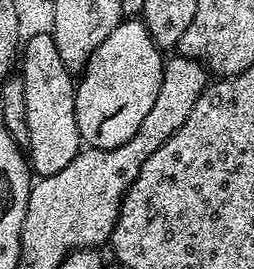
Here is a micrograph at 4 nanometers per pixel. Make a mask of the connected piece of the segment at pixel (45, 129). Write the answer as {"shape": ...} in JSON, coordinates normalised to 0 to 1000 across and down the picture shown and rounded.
{"shape":[[[205,126],[94,149],[75,204],[75,275],[106,357],[106,591],[134,654],[232,643],[327,558],[311,465],[295,450],[295,294],[248,242]]]}

